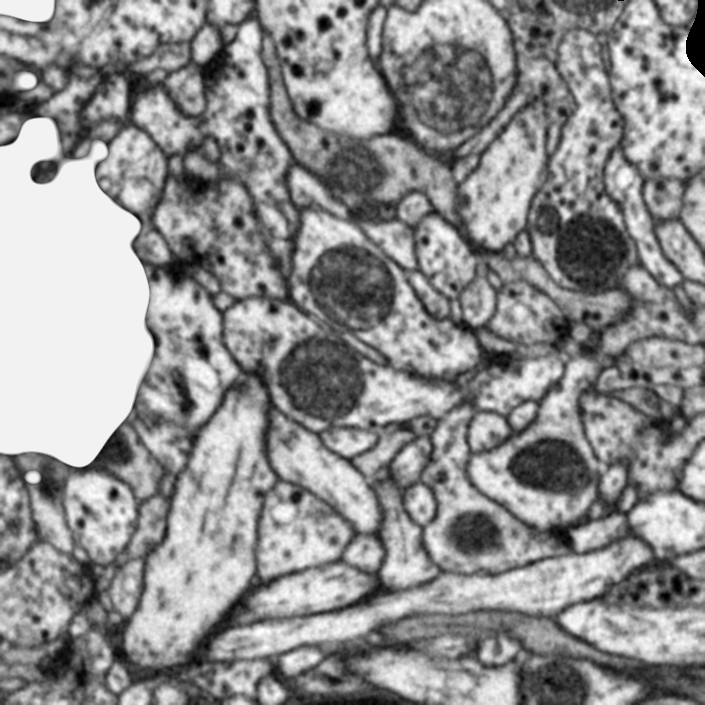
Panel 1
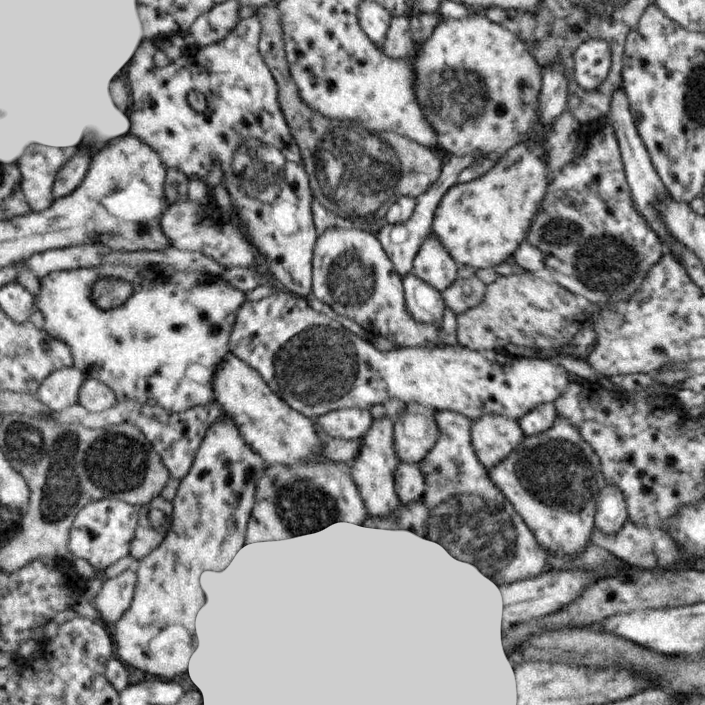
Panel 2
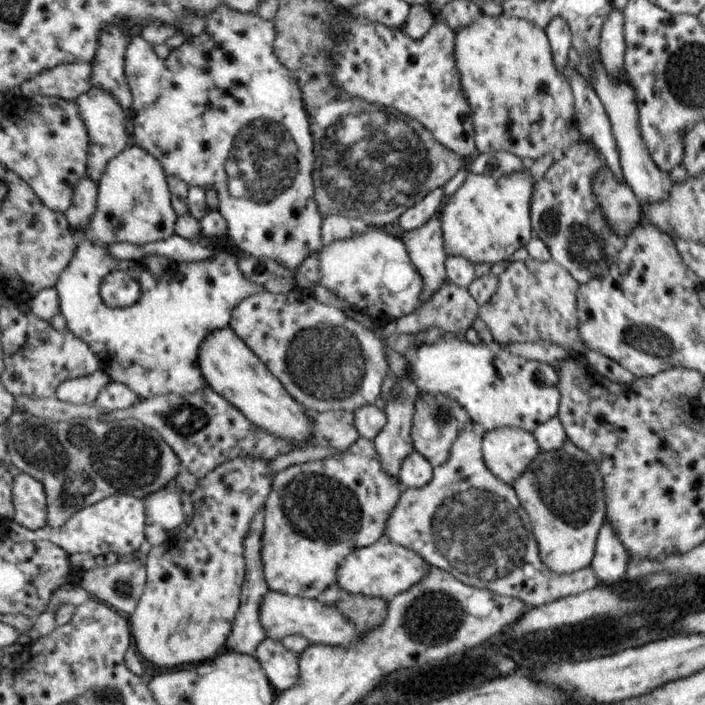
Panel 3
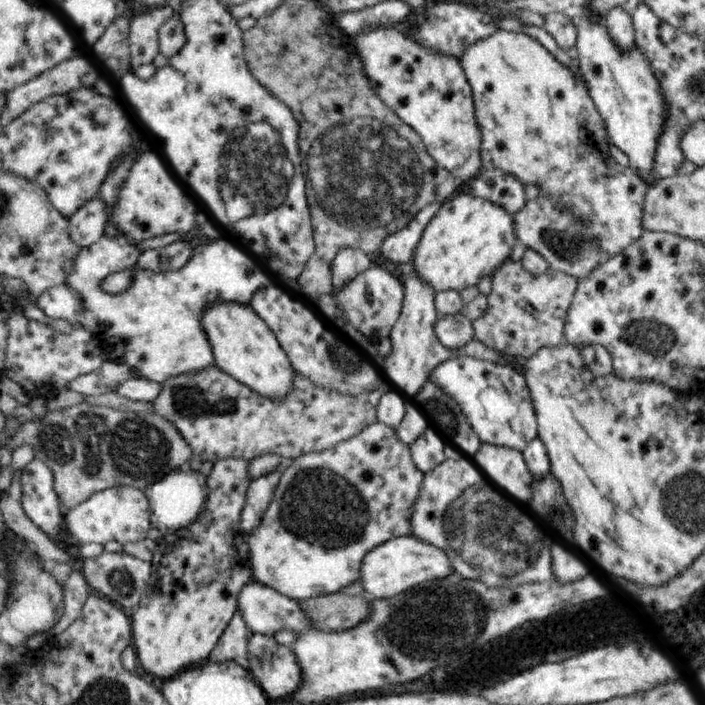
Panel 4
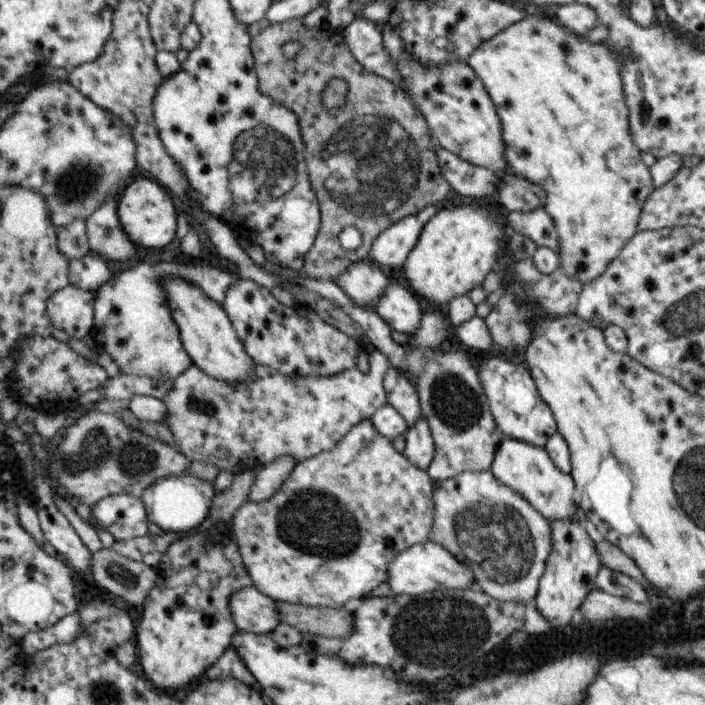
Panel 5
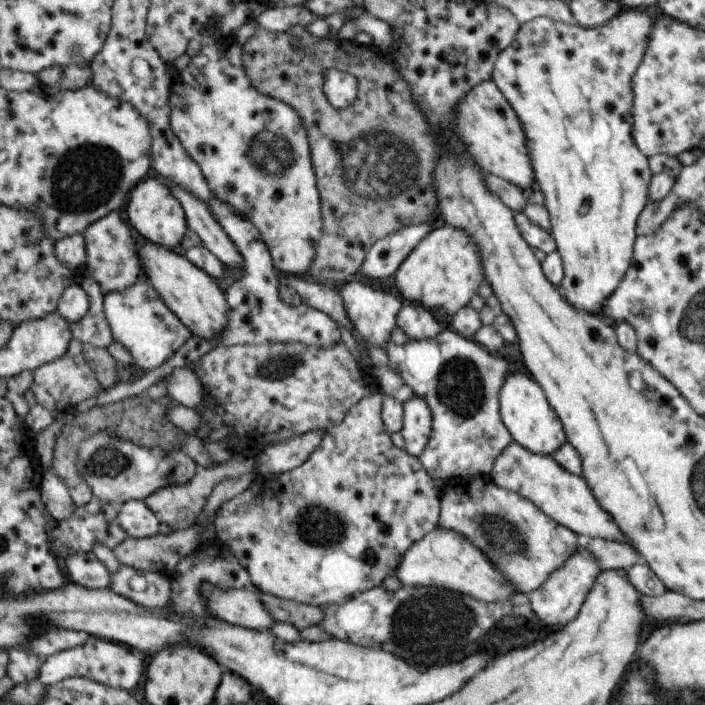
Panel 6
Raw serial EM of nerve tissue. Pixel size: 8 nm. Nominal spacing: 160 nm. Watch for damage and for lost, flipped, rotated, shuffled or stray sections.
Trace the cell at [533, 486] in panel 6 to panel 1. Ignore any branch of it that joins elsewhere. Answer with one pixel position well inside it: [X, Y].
[486, 432]

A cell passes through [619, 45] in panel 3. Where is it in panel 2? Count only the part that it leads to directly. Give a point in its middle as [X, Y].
[645, 187]

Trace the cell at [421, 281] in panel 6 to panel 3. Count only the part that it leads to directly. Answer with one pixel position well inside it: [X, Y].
[488, 218]

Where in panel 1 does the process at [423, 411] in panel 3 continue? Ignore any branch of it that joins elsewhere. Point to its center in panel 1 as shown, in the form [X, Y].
[407, 467]

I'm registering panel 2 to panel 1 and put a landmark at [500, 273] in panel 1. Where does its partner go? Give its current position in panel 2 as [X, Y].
[492, 270]

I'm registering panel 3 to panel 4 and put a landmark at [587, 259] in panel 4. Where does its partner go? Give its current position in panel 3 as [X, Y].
[586, 254]

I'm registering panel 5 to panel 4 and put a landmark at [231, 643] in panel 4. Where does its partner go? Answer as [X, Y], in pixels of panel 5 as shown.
[235, 648]

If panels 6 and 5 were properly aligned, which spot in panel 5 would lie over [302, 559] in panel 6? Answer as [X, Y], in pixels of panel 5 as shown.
[302, 562]

